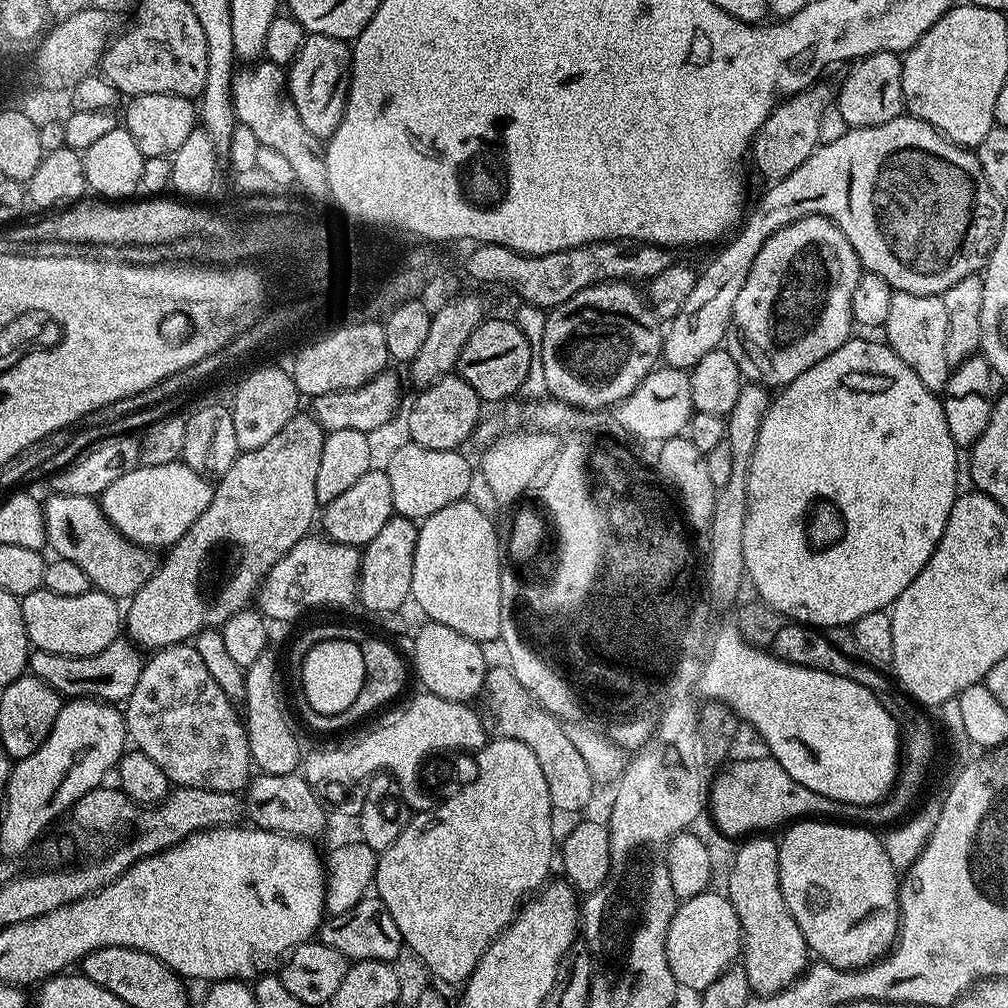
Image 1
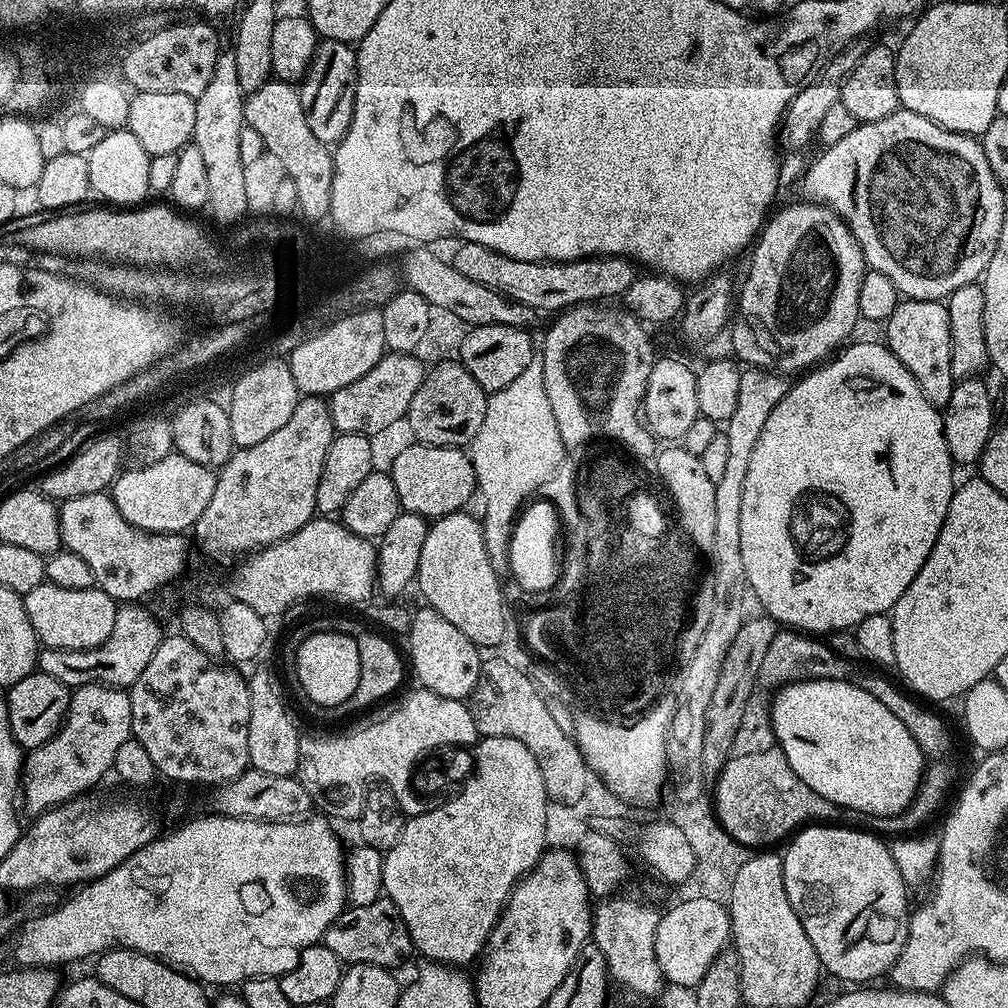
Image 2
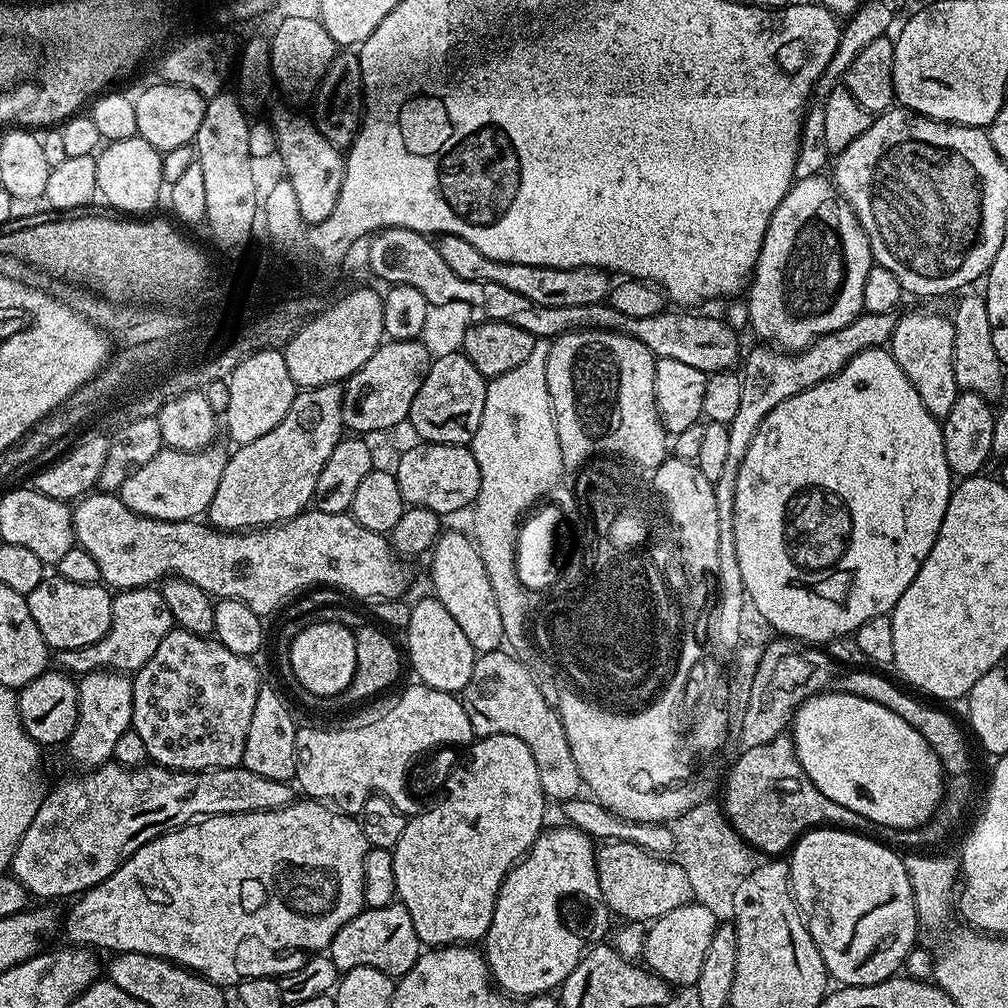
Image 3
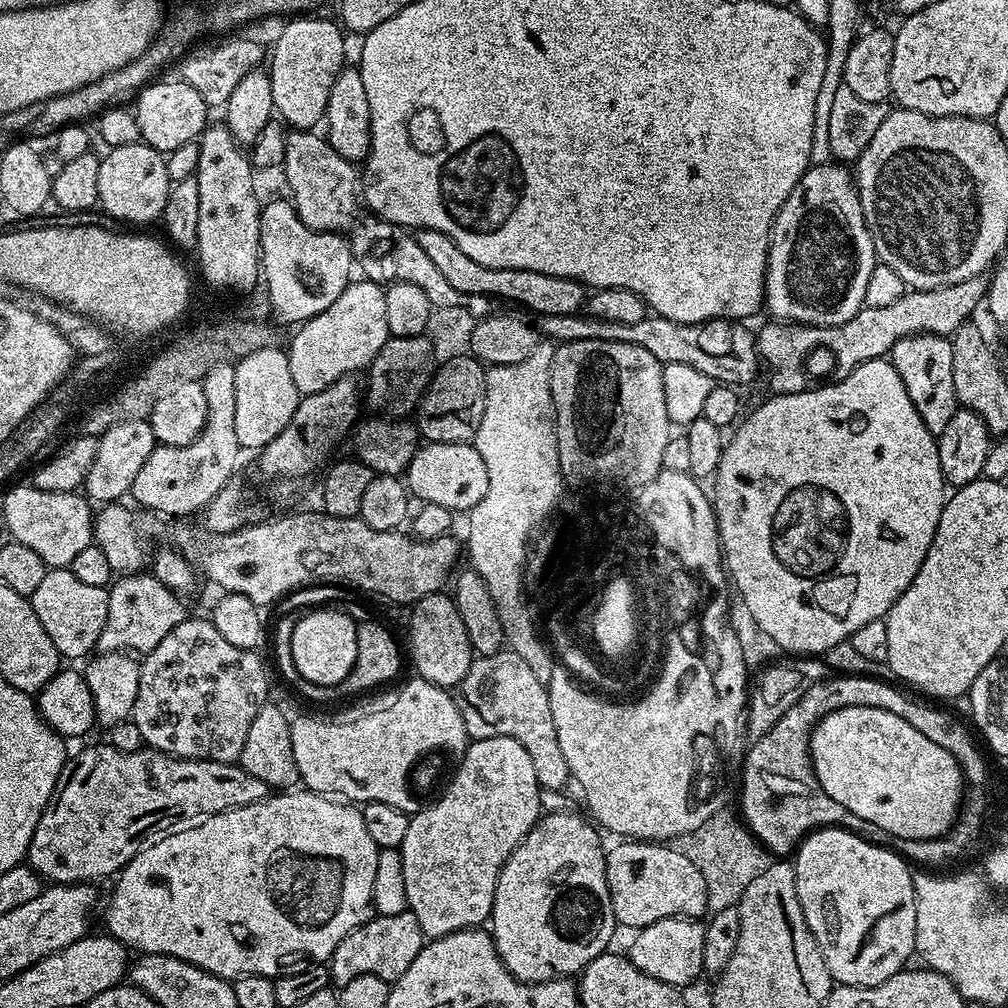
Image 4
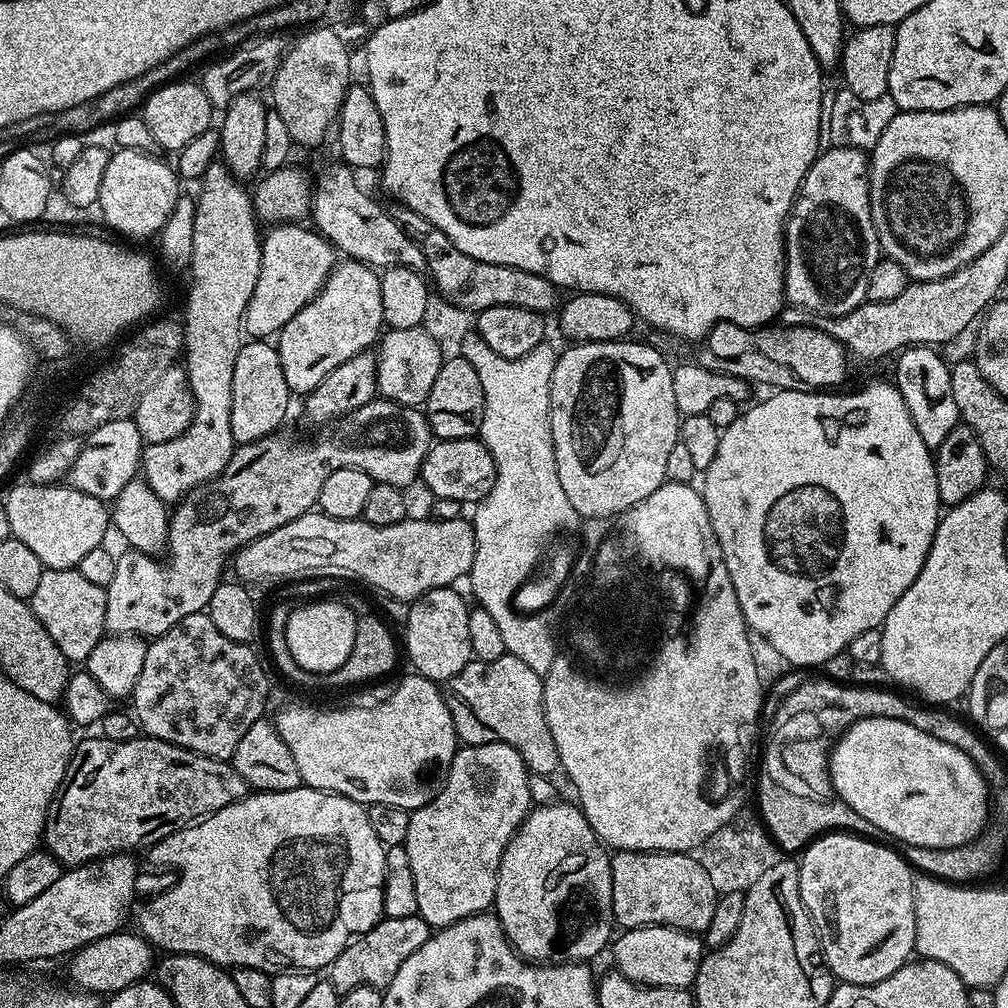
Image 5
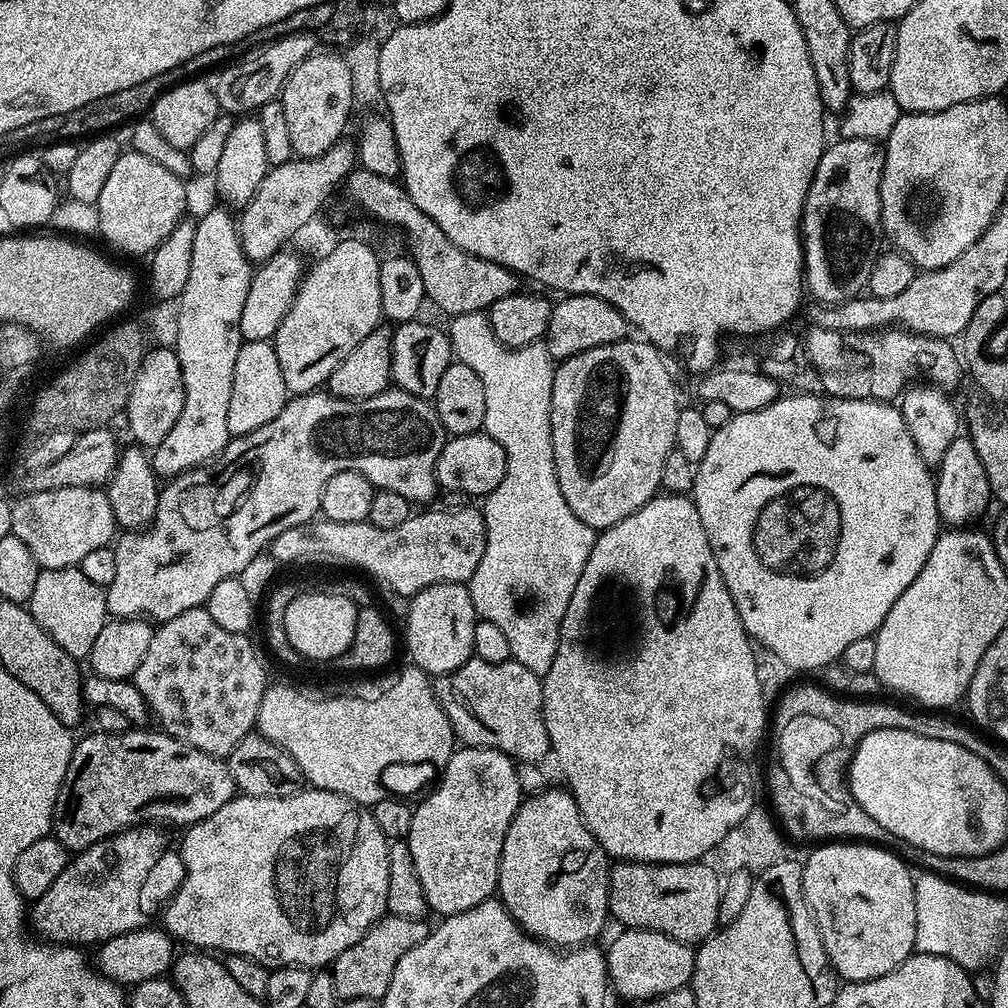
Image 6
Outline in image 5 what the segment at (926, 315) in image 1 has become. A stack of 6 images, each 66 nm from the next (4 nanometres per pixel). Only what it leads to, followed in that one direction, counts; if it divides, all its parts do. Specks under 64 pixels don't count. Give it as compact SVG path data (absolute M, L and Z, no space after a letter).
M913 346L903 349L895 357L897 360L896 377L894 377L896 388L906 402L906 410L910 410L910 418L914 418L914 426L918 426L918 434L922 434L922 442L926 442L926 446L933 450L945 440L950 430L954 430L956 424L961 423L958 402L954 402L954 390L950 387L952 369L949 361L944 361L936 352L939 351L932 346Z

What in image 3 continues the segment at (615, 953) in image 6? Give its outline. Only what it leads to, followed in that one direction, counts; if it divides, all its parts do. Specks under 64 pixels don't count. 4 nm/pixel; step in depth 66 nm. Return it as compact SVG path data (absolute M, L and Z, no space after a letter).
M697 902L678 906L678 910L670 910L670 914L651 921L649 928L652 929L644 936L642 953L647 971L662 977L673 986L695 985L698 974L702 970L702 958L706 958L706 950L710 947L710 938L714 934L717 923L714 914Z

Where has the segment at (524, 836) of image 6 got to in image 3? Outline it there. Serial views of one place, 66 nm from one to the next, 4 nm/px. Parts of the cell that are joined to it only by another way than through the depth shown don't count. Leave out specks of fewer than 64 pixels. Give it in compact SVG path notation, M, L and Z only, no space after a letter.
M549 827L541 832L523 860L508 871L498 890L494 918L482 941L484 958L497 989L513 998L543 996L559 989L584 953L607 937L604 935L608 932L610 913L602 898L602 886L598 886L594 841L585 832L563 827Z

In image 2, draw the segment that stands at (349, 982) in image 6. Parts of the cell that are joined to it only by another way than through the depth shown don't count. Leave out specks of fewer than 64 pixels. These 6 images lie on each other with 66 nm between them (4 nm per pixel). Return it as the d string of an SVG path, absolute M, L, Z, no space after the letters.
M381 898L379 900L375 900L374 902L370 902L370 906L358 906L357 908L353 908L351 906L345 907L344 911L341 912L340 917L337 918L332 925L326 930L326 934L324 935L324 939L322 941L326 947L330 950L334 950L334 954L338 954L338 958L345 964L373 964L374 966L382 966L383 968L391 968L393 970L399 969L399 964L403 962L404 959L407 958L408 955L413 955L414 949L412 946L412 939L410 938L410 934L406 930L406 922L402 922L402 918L398 914L398 910L394 906L394 902L387 898Z

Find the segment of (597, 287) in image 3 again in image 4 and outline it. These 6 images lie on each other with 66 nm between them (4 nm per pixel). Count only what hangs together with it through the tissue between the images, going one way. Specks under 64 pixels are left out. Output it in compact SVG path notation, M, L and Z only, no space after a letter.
M425 228L415 233L416 240L434 261L434 266L442 273L442 278L454 286L454 290L466 294L478 294L495 298L497 301L509 300L512 304L521 304L524 308L540 316L550 314L574 314L580 312L586 304L585 285L570 278L558 278L554 274L538 274L534 270L514 270L513 268L487 268L474 258L466 258L462 250L446 234L433 228Z

